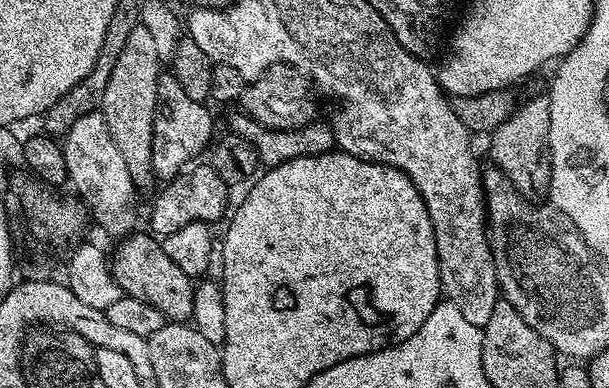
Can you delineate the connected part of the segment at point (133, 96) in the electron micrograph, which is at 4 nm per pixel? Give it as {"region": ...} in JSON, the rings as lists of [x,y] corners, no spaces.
{"region":[[[136,26],[118,54],[114,72],[110,74],[110,81],[106,84],[106,96],[102,96],[99,109],[99,113],[104,116],[106,128],[110,128],[110,137],[114,144],[118,144],[118,152],[122,152],[122,160],[126,160],[130,180],[140,192],[150,189],[152,182],[157,181],[156,173],[152,170],[152,145],[156,107],[160,104],[158,84],[161,73],[162,63],[153,37],[144,26]]]}

